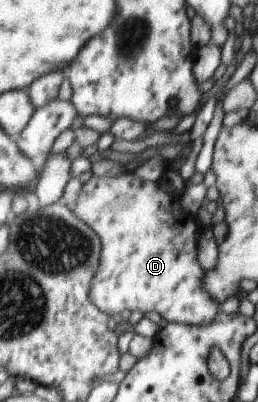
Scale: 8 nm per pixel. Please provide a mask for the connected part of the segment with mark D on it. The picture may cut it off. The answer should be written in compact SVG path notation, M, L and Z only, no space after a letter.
M127 171L117 177L92 176L81 185L71 210L99 237L100 267L90 291L97 309L113 317L121 317L123 311L141 311L143 314L155 311L165 321L185 325L209 325L219 315L219 303L201 289L204 269L197 263L197 229L191 215L181 209L176 194L165 193L156 181L141 181Z

